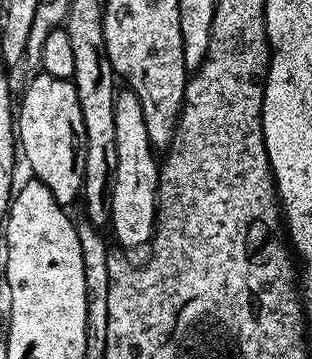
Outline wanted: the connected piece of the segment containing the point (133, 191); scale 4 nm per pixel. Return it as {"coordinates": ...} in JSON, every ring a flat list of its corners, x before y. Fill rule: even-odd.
{"coordinates":[[130,90,116,91,115,101,113,102,114,115,114,137,117,140,117,174,114,179,113,194,112,194,112,214,109,223,110,230,115,231,115,236,127,248,139,248,150,245,151,237,155,235,155,212,159,209,159,169,161,167,160,161,157,159,156,149,152,148,149,142,149,130,145,130,145,114,141,114,141,102,137,98,137,94]]}

